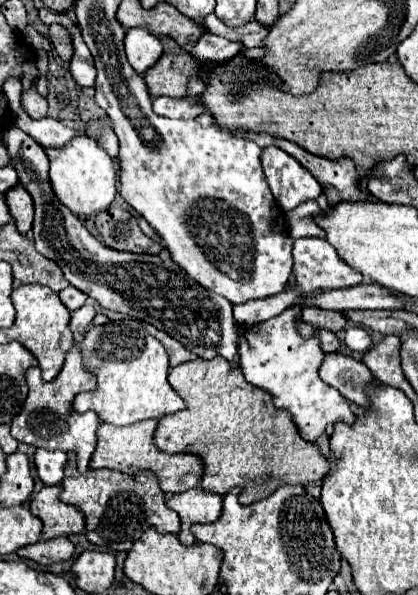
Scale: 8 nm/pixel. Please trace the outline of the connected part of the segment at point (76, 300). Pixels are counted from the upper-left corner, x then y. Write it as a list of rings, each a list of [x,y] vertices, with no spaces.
[[[66,287],[64,291],[60,291],[58,293],[60,295],[60,299],[62,299],[62,303],[70,309],[70,311],[76,311],[78,307],[82,307],[86,301],[88,301],[88,295],[86,293],[82,293],[80,289],[76,289],[76,287]]]

